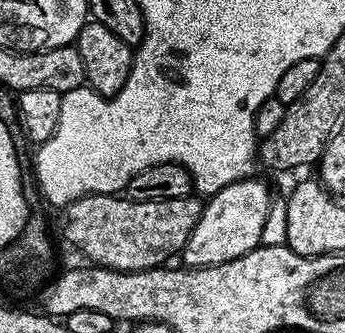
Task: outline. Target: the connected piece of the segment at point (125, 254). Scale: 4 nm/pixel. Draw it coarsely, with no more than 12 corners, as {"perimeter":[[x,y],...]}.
{"perimeter":[[88,194],[64,234],[89,263],[155,270],[181,253],[199,197]]}

